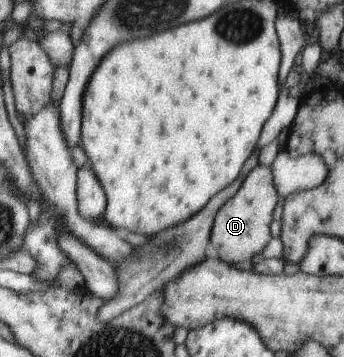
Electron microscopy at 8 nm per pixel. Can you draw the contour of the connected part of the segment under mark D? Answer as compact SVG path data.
M256 165L245 176L236 194L216 213L209 242L218 250L218 256L222 261L232 266L243 260L251 260L255 254L262 253L262 249L272 239L270 223L279 197L271 168Z

